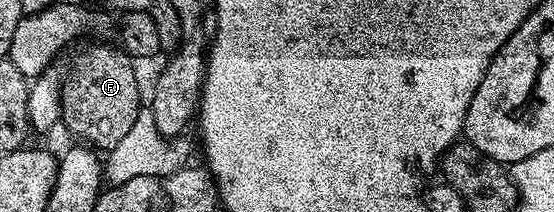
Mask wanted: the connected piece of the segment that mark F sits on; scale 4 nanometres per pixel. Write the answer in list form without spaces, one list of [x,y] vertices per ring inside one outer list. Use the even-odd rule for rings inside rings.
[[[89,46],[73,62],[73,71],[63,82],[61,95],[61,122],[71,133],[74,139],[88,144],[101,152],[108,152],[115,148],[119,140],[126,136],[131,126],[135,124],[136,116],[142,108],[141,86],[137,83],[137,70],[134,59],[125,53],[124,49],[112,50],[109,46]]]

